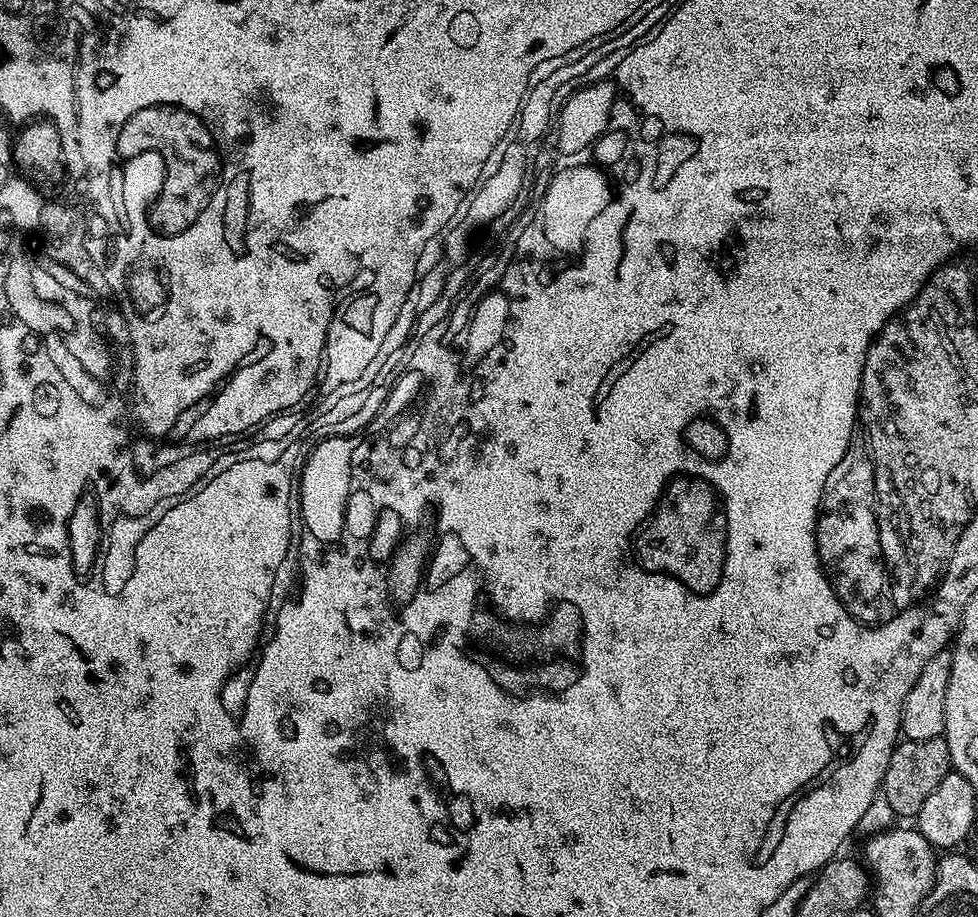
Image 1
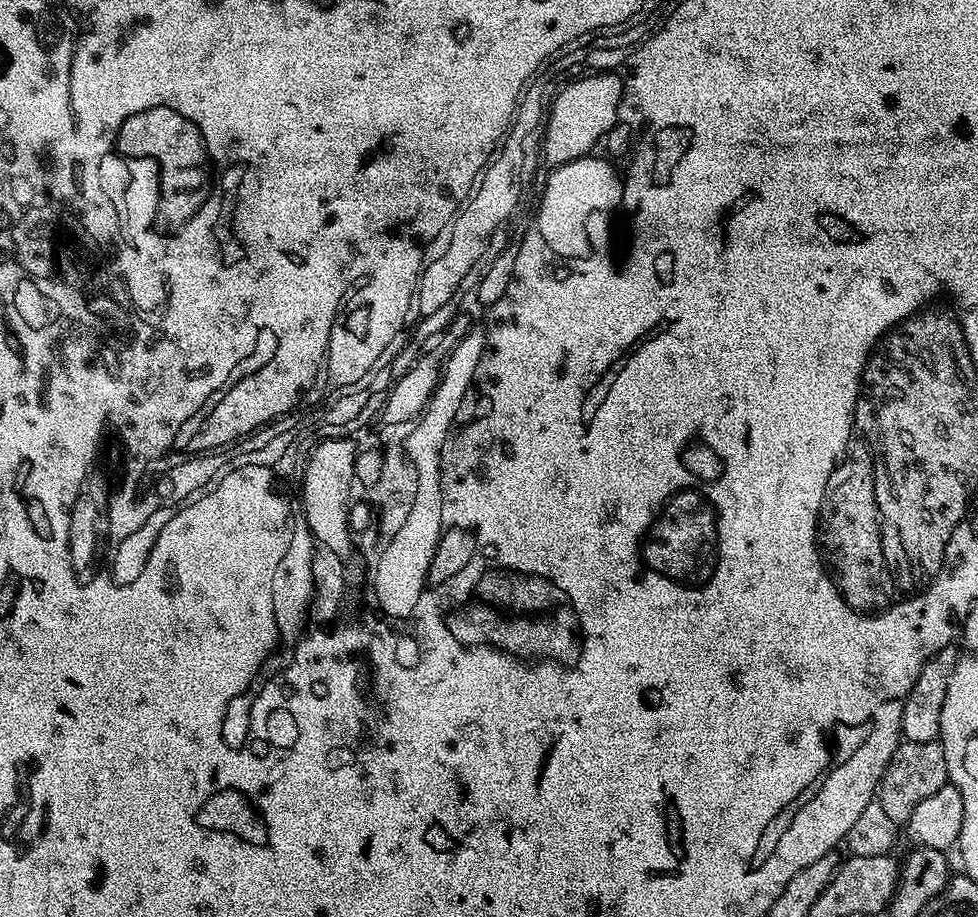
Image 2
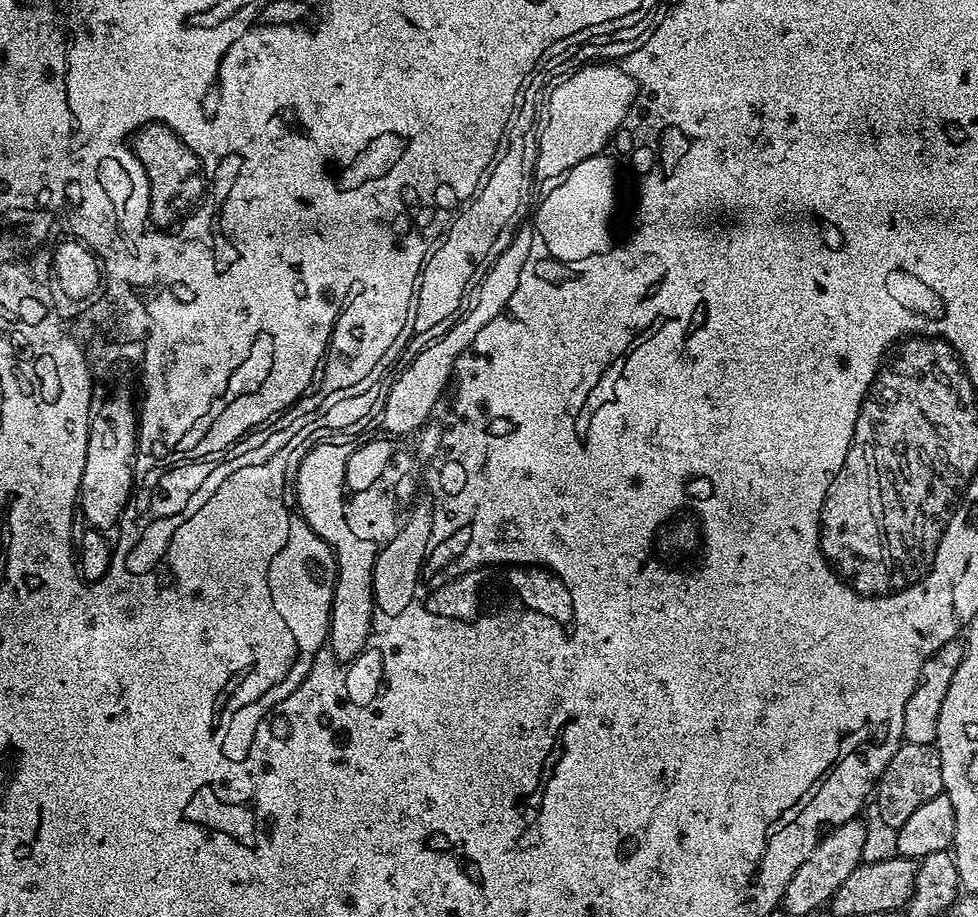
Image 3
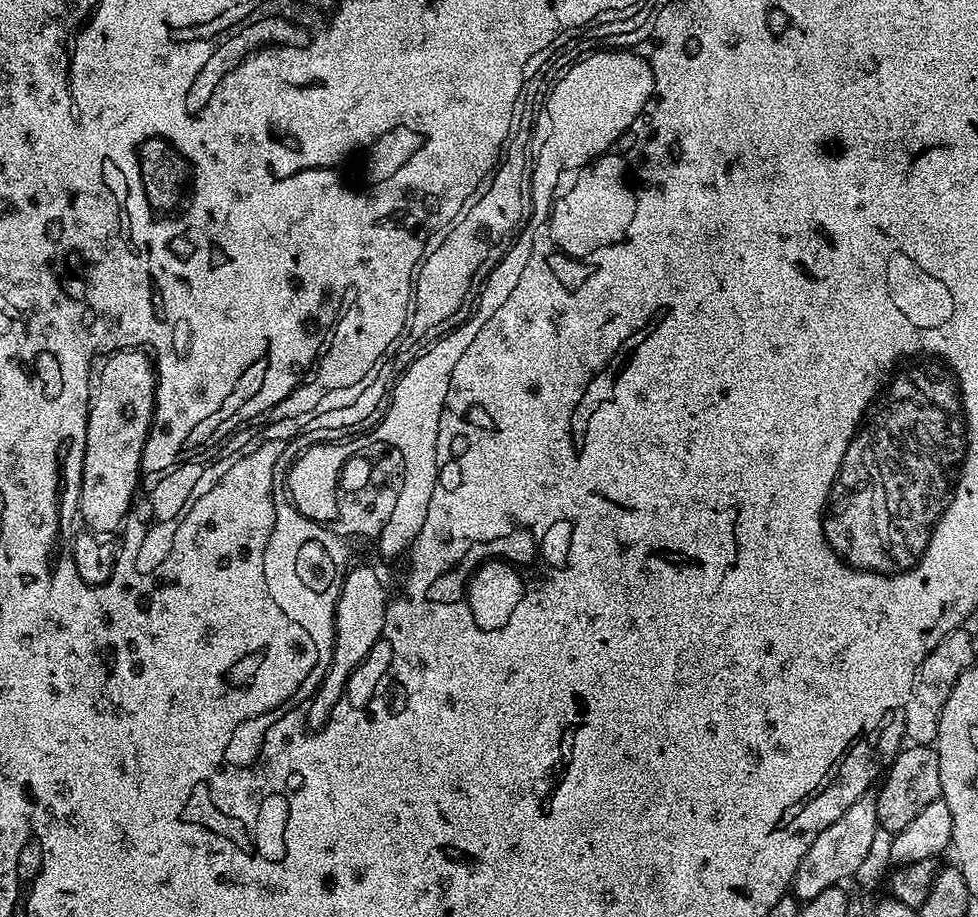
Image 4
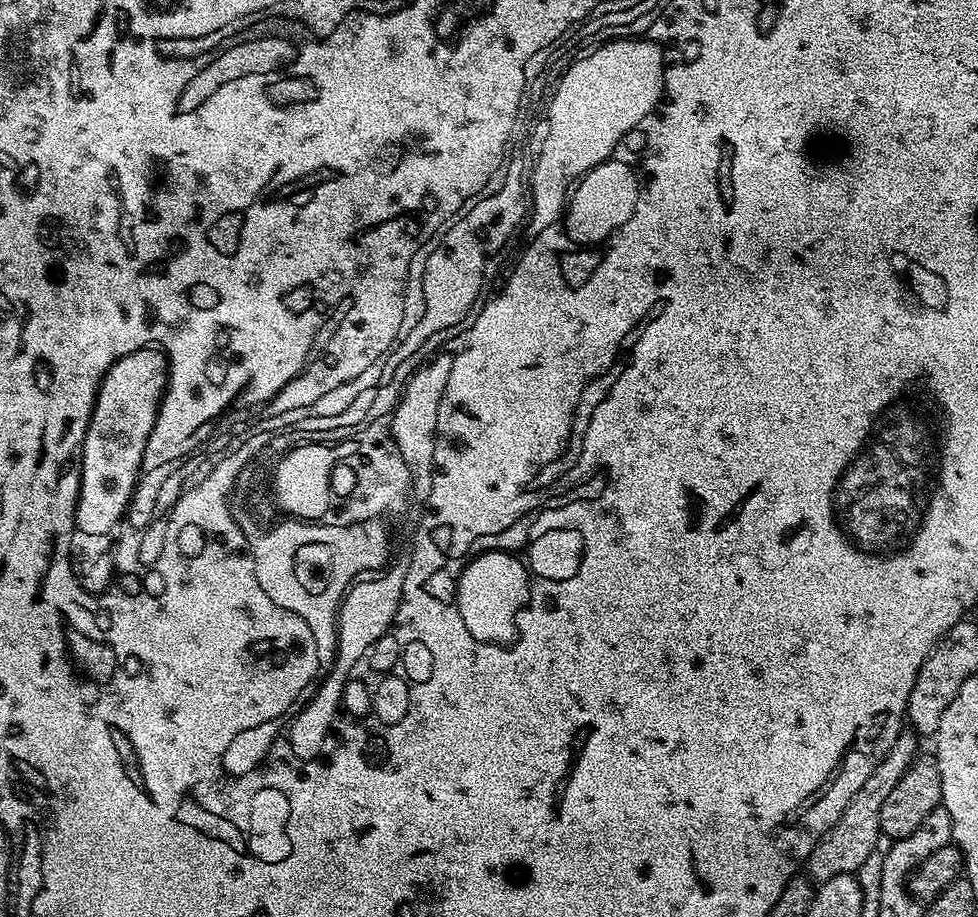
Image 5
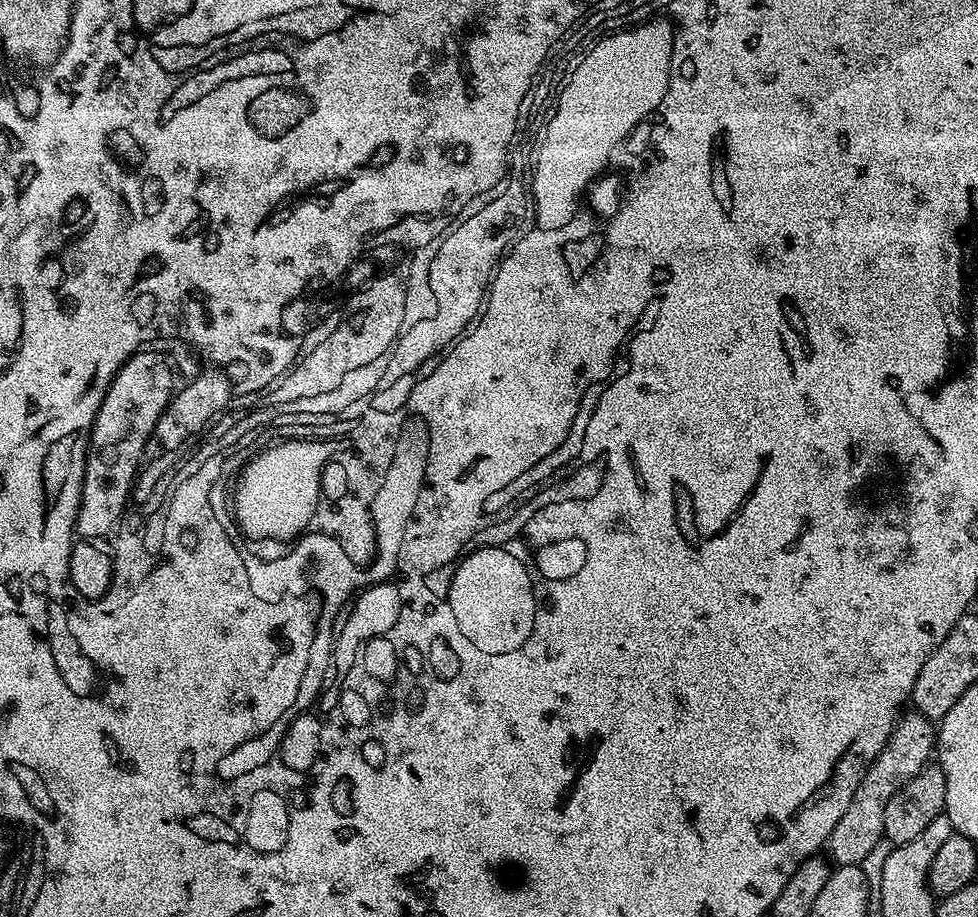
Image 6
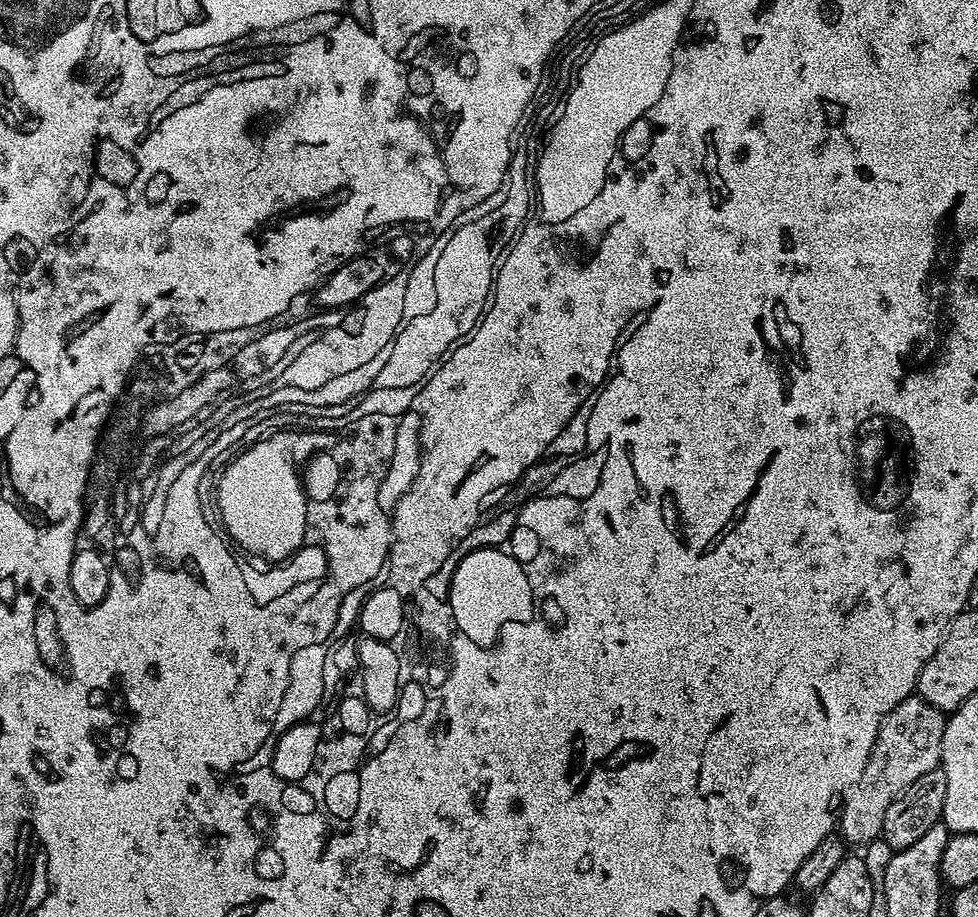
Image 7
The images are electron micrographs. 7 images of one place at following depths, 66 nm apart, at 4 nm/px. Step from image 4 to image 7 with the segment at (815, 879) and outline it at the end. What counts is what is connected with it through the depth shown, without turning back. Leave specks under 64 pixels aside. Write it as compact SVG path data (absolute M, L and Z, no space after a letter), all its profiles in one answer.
M913 694L907 696L888 717L880 723L878 738L862 778L848 791L844 798L844 807L840 810L838 832L849 845L865 846L882 836L886 810L901 794L922 774L941 767L942 734L944 733L945 713L939 712L930 702Z

